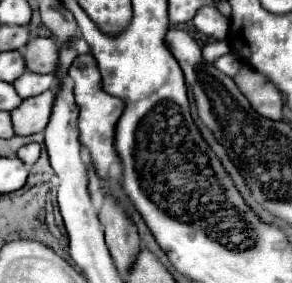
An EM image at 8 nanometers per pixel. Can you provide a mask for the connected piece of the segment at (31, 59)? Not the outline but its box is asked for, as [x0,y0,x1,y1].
[21,39,59,73]

